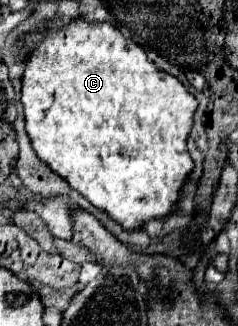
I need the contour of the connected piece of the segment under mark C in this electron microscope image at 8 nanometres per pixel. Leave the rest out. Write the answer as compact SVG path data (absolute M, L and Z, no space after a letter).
M71 20L69 24L63 24L63 28L51 28L41 26L39 32L29 34L25 38L29 44L35 44L25 60L25 78L21 88L21 102L25 104L25 120L27 120L27 132L33 144L33 150L37 156L51 166L53 172L57 172L67 184L83 194L95 208L105 210L123 230L131 232L135 228L143 228L149 220L163 220L179 210L179 200L183 194L183 186L187 184L189 174L193 172L195 164L187 150L187 140L191 134L191 128L195 124L195 110L199 106L197 98L187 92L187 88L171 74L157 70L153 62L147 60L147 54L141 46L137 46L133 40L125 38L117 28L113 28L107 22L85 22L85 20Z

